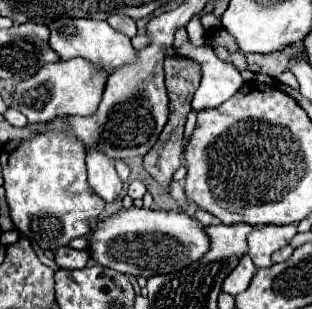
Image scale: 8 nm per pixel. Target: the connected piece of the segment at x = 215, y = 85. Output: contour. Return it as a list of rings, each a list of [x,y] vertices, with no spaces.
[[[187,41],[177,48],[177,53],[190,56],[201,66],[201,84],[193,96],[193,110],[217,108],[243,86],[241,72],[219,59],[210,46],[196,47]]]

